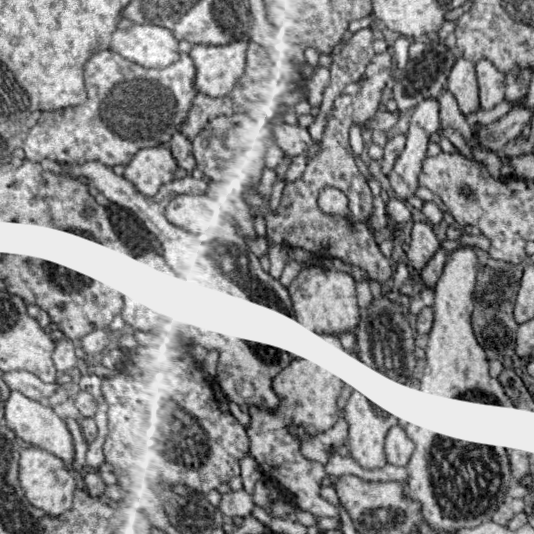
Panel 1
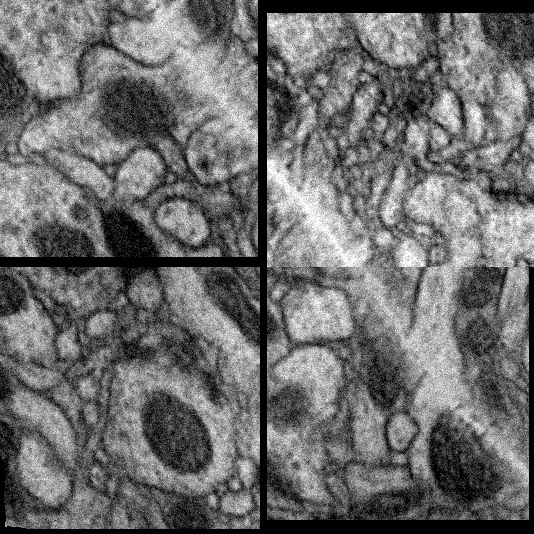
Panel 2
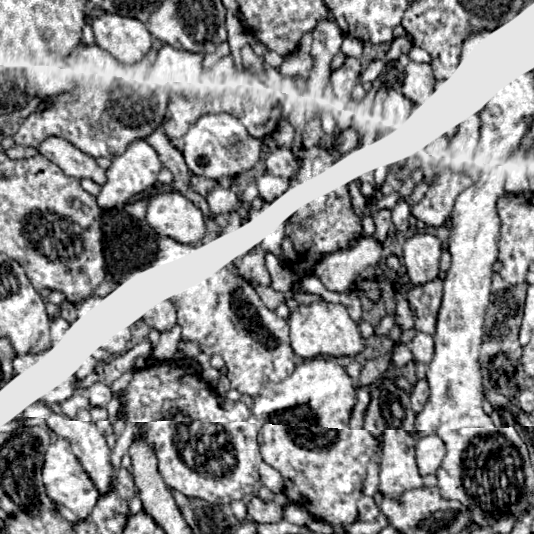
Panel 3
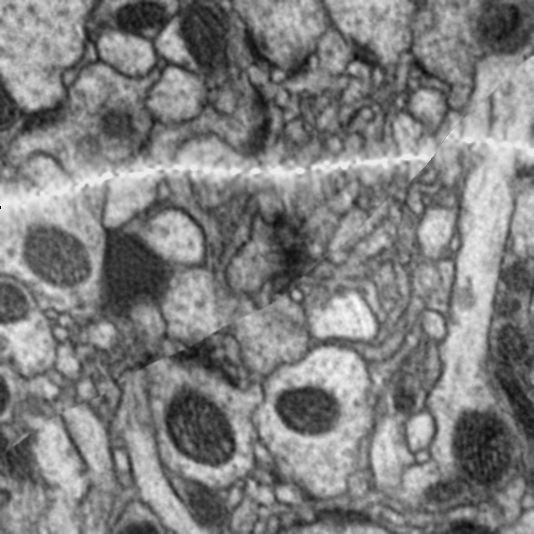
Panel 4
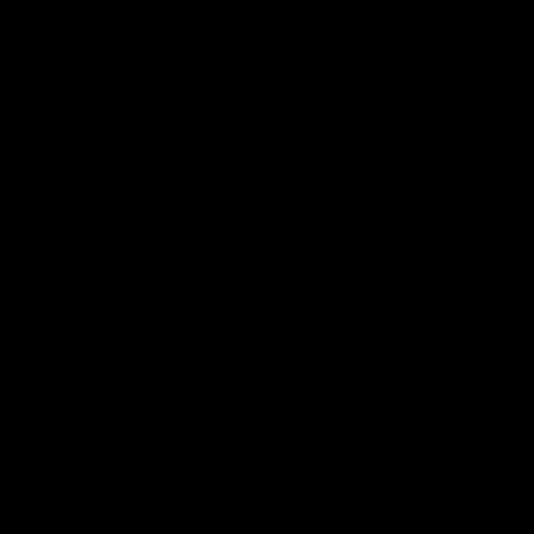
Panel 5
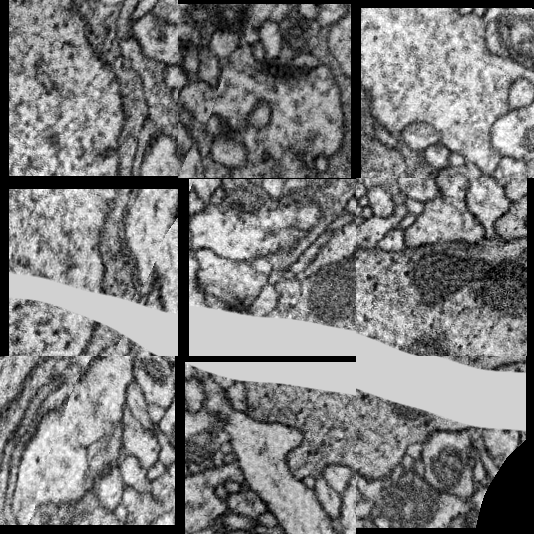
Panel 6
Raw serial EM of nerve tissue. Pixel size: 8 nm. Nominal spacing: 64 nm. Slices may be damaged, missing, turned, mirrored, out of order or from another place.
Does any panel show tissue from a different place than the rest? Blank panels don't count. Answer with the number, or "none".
6

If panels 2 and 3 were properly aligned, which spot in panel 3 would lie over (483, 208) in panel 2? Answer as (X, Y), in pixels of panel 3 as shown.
(496, 212)

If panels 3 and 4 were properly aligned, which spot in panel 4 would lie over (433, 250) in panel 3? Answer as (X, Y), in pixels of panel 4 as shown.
(445, 230)

